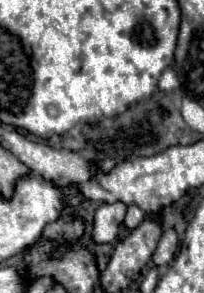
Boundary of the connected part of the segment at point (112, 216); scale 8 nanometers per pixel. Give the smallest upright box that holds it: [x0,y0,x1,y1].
[92,204,126,244]

